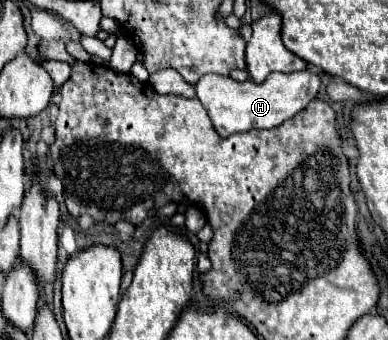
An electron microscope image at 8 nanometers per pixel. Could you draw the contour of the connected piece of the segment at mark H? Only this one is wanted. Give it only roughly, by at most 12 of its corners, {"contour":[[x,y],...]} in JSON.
{"contour":[[313,72],[265,82],[205,74],[195,92],[215,132],[273,128],[319,92]]}

